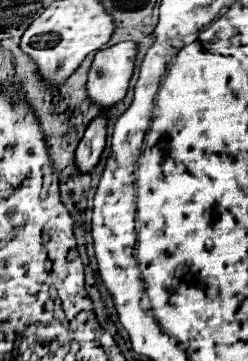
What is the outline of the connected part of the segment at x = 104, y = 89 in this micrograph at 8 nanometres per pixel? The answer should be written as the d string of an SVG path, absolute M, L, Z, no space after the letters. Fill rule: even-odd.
M119 42L105 46L95 54L89 70L87 92L101 108L111 108L125 98L129 80L133 76L137 56L137 42Z

